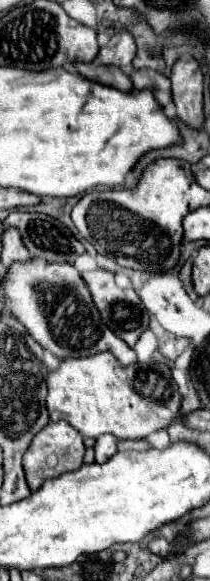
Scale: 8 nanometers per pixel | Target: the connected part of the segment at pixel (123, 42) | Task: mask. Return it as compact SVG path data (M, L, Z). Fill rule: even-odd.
M119 32L115 34L97 54L97 60L105 66L129 66L131 60L135 58L135 42L129 32Z

